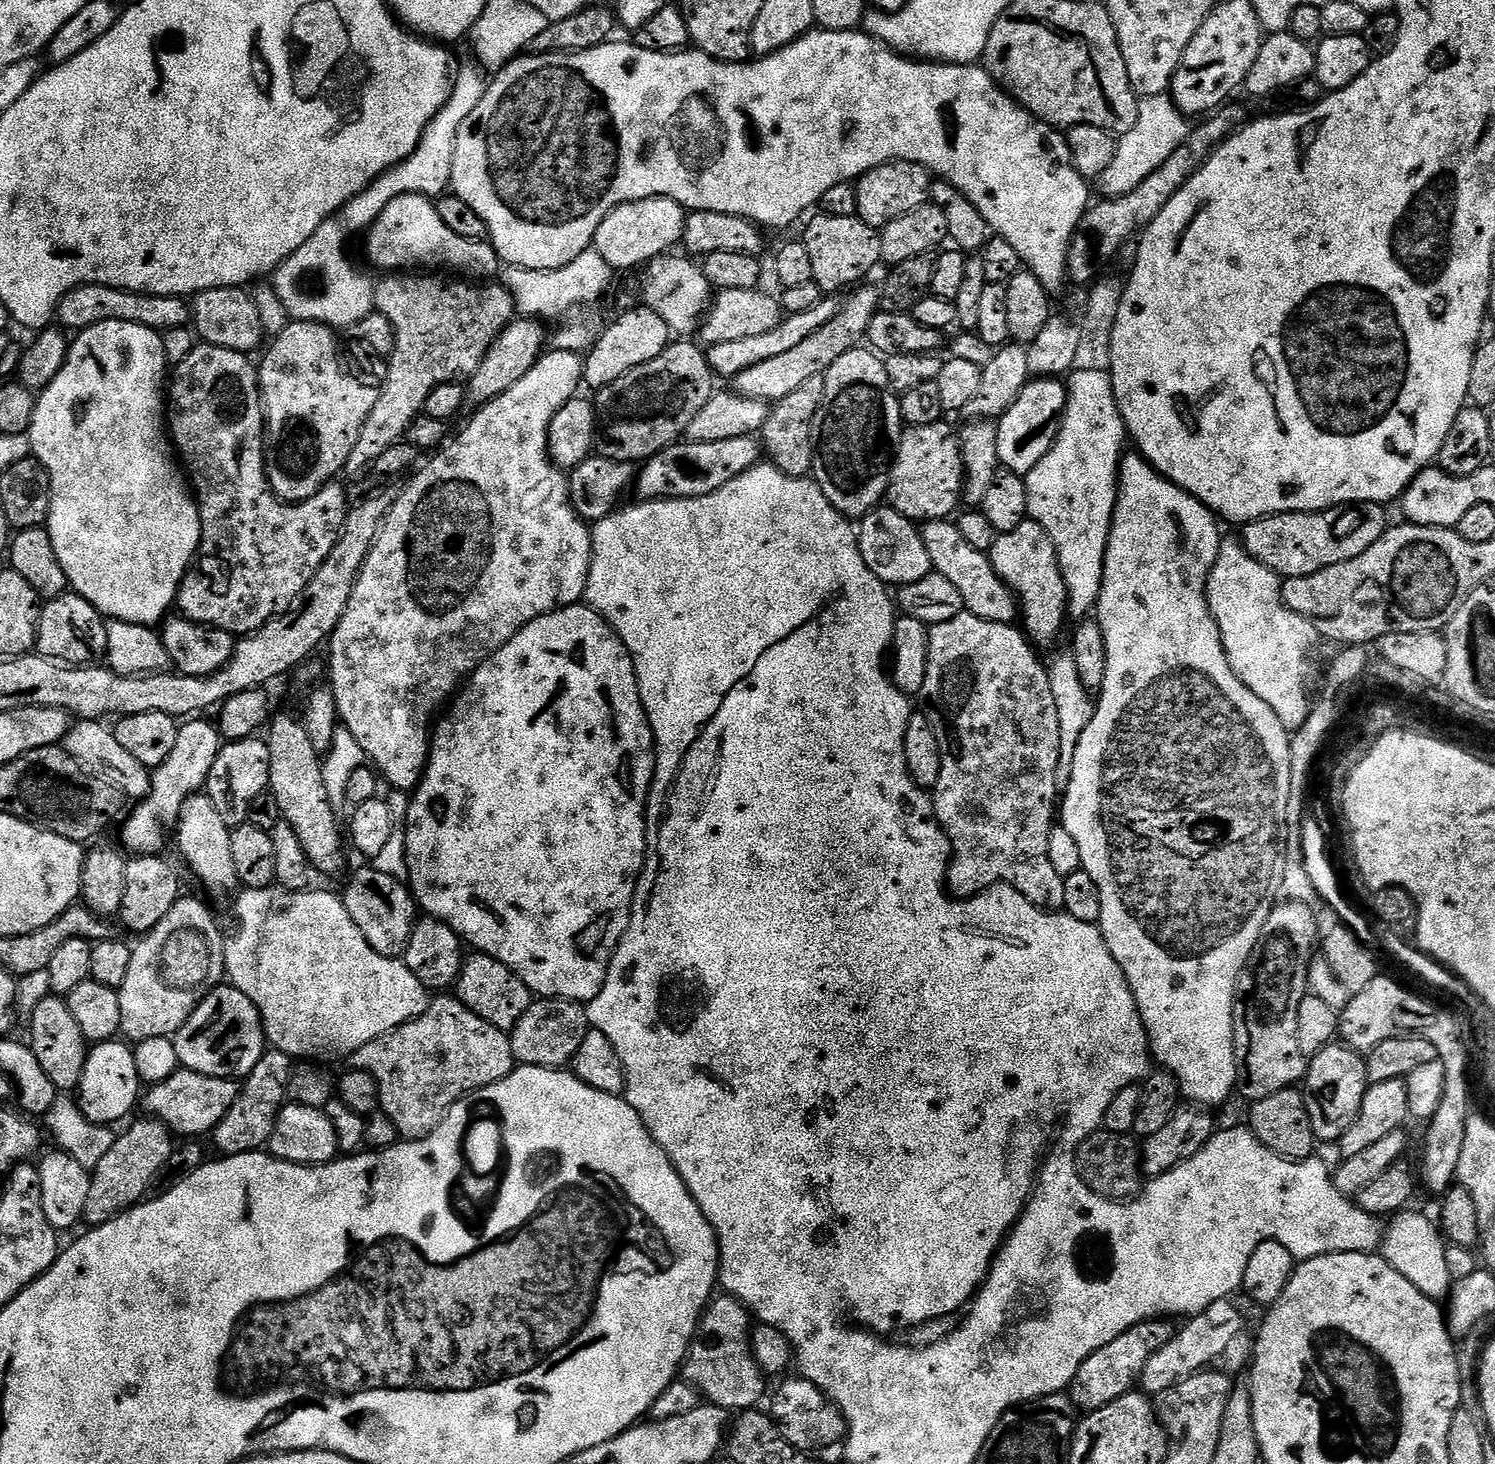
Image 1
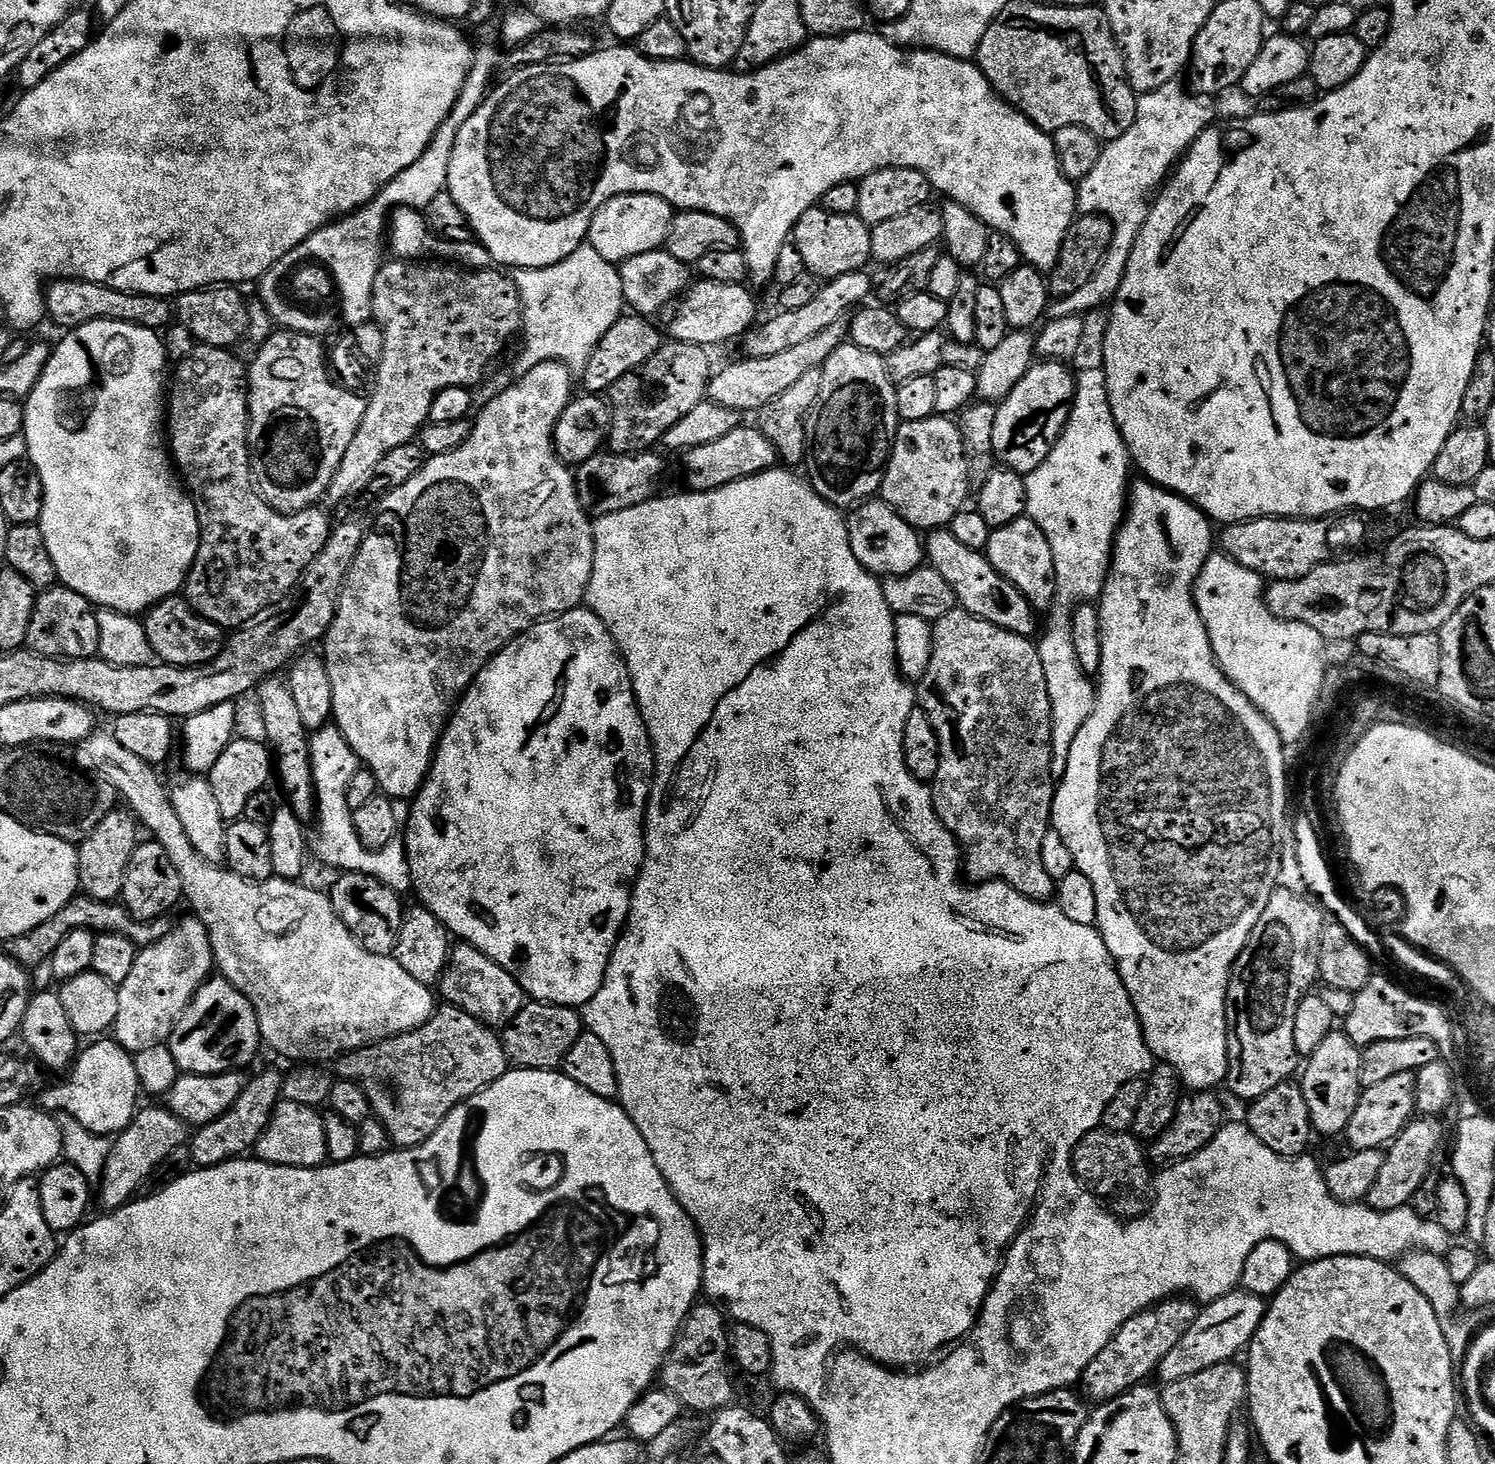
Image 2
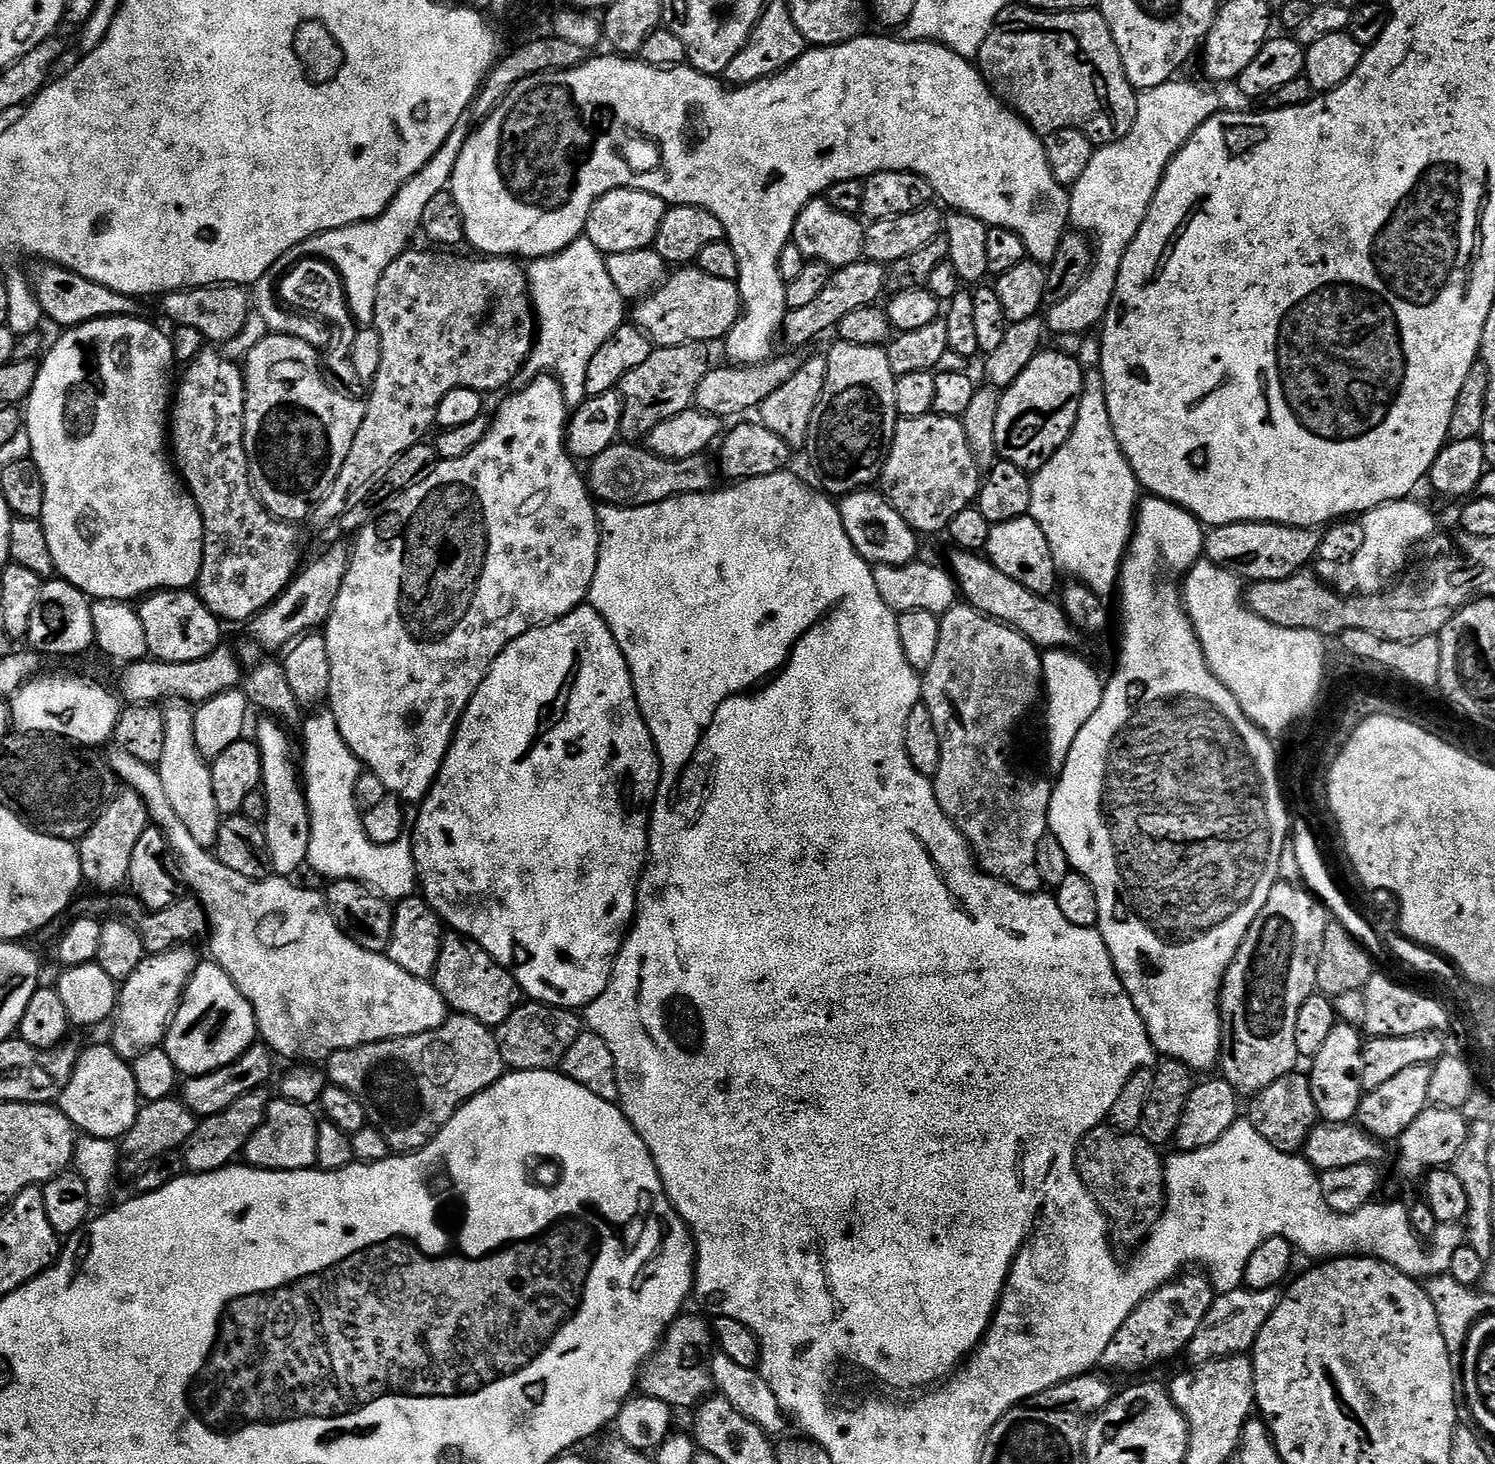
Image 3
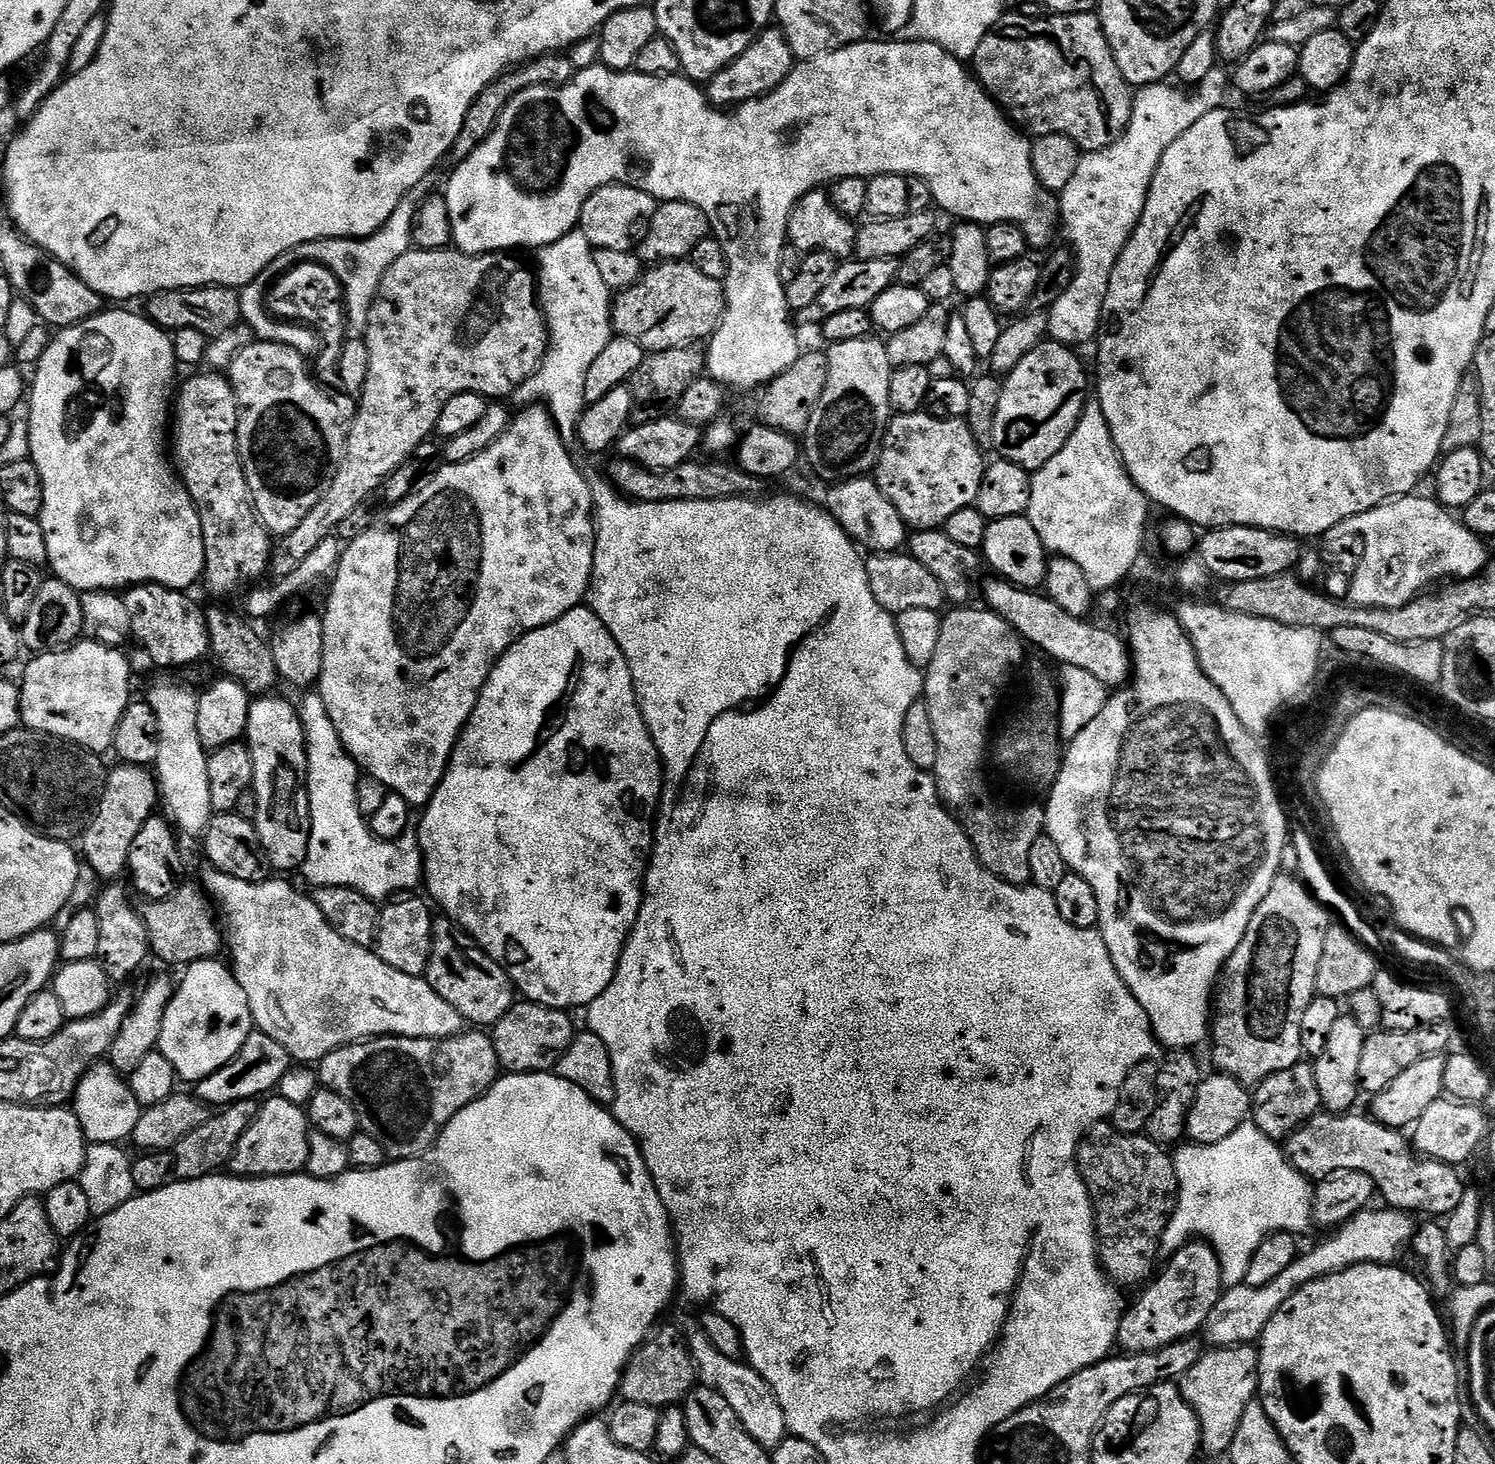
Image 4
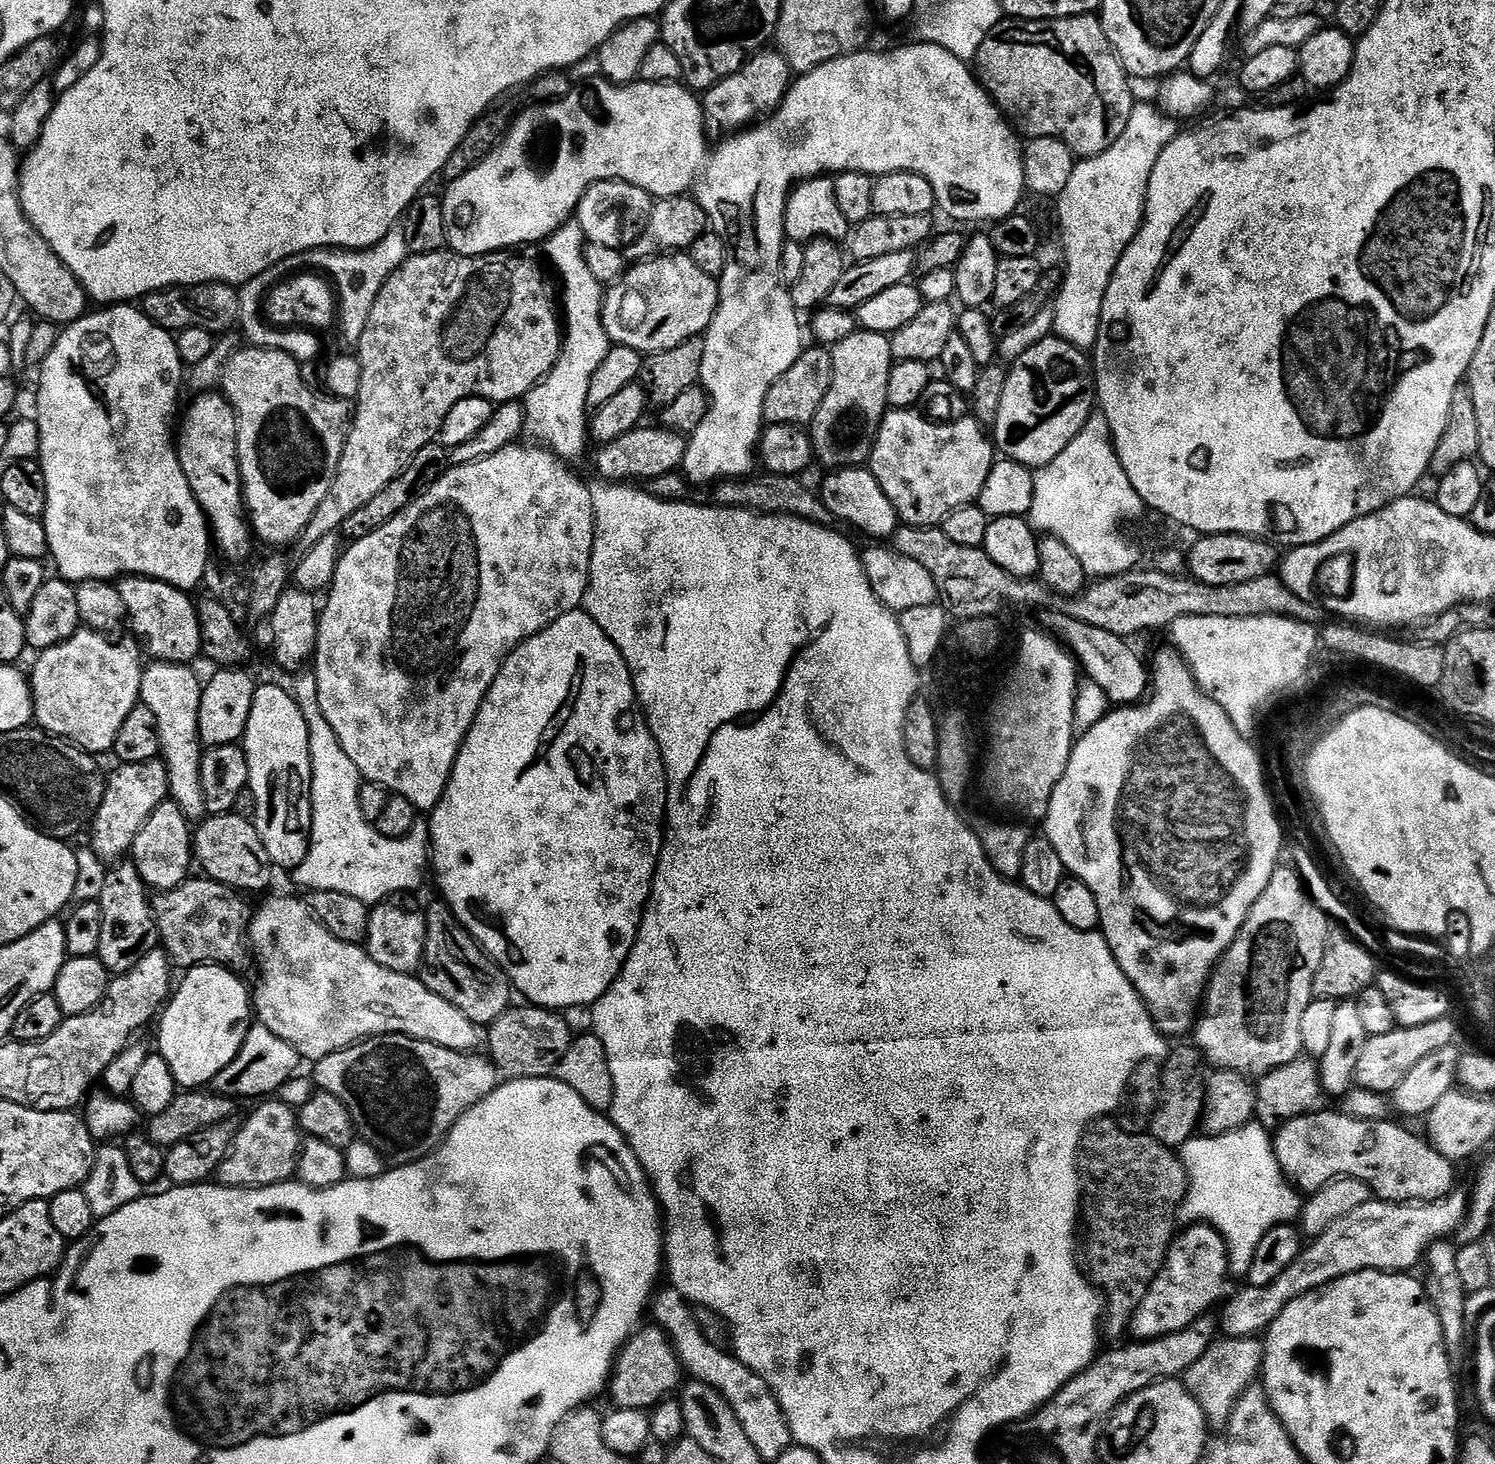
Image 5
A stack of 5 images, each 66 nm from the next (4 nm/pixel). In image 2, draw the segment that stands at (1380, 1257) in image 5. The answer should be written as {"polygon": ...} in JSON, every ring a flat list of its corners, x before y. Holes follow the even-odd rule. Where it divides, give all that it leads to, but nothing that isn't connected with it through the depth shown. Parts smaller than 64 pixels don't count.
{"polygon":[[1243,1290,1231,1292,1222,1298,1205,1303,1200,1309,1194,1326,1190,1326,1190,1331,1182,1337,1182,1342,1178,1342,1178,1346,1174,1346,1174,1350,1170,1350,1170,1354,1166,1354,1166,1358,1162,1358,1158,1369,1159,1383,1161,1385,1173,1384,1182,1378,1190,1378,1190,1374,1202,1374,1202,1370,1210,1370,1210,1366,1218,1366,1219,1364,1235,1361,1237,1359,1236,1355,1239,1352,1241,1355,1251,1344,1258,1326,1262,1326,1265,1311,1265,1297,1255,1296]]}

